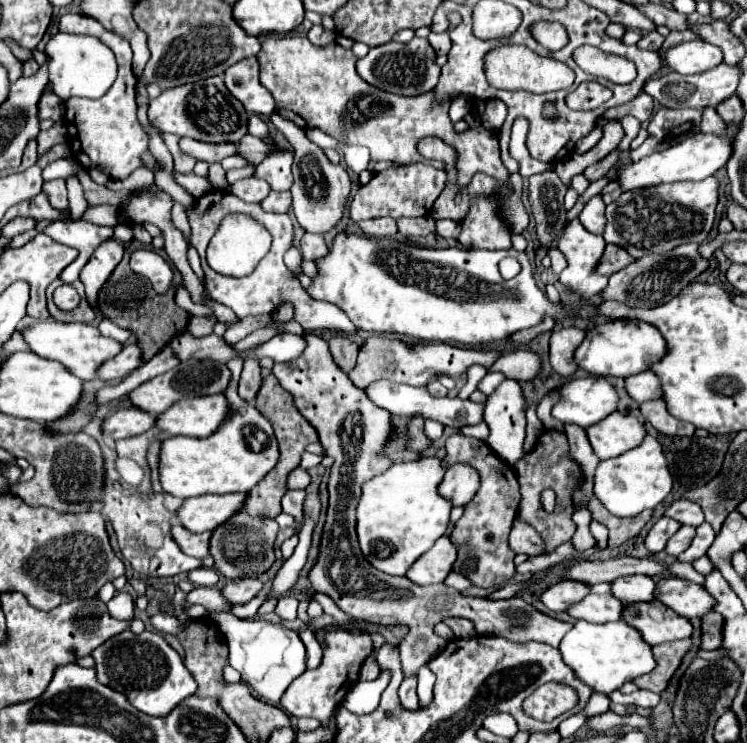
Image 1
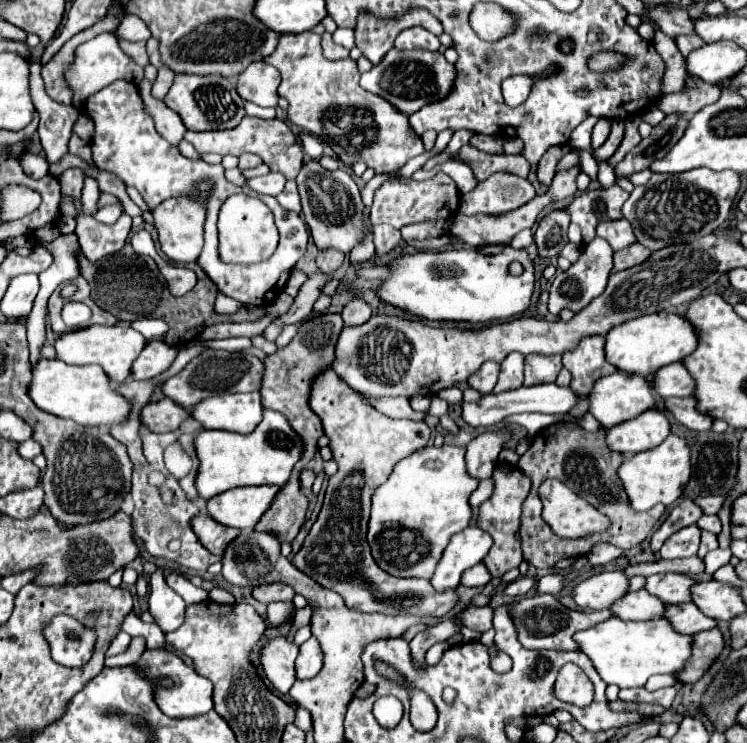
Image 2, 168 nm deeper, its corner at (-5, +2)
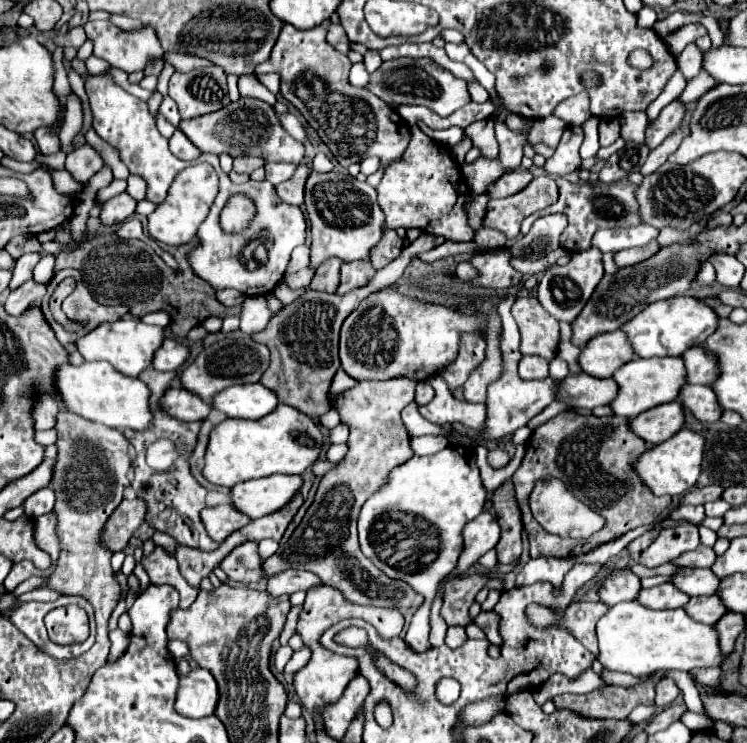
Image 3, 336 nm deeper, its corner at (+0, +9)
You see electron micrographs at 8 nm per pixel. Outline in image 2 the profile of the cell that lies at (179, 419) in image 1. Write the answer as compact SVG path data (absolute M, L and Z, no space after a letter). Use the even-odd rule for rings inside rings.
M224 393L200 401L190 417L196 419L202 429L222 429L234 433L250 433L262 415L260 393Z

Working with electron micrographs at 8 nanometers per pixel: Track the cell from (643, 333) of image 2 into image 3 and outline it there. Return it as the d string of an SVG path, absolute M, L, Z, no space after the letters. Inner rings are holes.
M677 296L669 300L659 300L649 304L639 316L627 322L627 328L621 328L631 336L631 346L641 358L651 356L681 356L685 350L703 344L717 328L719 316L713 308L693 296Z

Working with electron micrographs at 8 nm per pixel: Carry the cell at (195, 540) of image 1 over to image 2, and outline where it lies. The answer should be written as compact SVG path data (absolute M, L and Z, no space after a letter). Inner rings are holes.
M198 513L192 519L192 531L196 533L196 537L200 539L200 543L212 553L212 555L222 555L226 545L240 533L238 529L228 529L228 527L220 527L220 523L208 519L208 515Z

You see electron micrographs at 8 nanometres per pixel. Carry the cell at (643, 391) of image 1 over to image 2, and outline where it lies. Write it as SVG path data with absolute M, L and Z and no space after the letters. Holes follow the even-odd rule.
M670 363L656 371L654 389L660 397L690 397L692 395L692 377L684 371L682 363Z

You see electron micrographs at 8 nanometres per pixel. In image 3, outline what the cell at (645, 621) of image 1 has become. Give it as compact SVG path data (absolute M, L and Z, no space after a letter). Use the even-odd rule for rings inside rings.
M697 596L697 598L689 600L685 612L691 612L691 616L695 616L695 620L713 626L727 612L727 608L719 596Z

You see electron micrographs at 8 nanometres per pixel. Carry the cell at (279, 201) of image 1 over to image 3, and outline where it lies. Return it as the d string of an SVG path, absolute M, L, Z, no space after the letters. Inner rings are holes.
M299 164L295 176L291 180L285 180L283 184L277 186L277 194L287 202L287 204L303 204L303 194L305 194L305 182L307 176L311 174L311 168L305 164Z

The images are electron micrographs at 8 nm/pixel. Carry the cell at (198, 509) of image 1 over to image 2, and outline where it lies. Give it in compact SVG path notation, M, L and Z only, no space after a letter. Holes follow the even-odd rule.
M240 487L228 489L206 503L208 515L226 527L252 529L264 515L280 487Z

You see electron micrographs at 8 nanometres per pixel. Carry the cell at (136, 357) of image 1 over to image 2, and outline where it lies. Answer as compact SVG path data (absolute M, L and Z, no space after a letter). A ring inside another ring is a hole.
M152 339L144 345L142 353L136 357L130 375L134 379L152 379L162 371L166 371L176 359L176 355L178 355L176 347L168 347L166 343Z

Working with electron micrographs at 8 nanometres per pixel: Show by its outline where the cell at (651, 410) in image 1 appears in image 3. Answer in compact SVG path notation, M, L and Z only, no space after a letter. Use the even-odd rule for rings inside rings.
M689 384L679 400L685 404L687 410L693 412L693 416L701 422L717 422L723 414L723 408L717 400L717 394L713 392L711 386L699 386L699 384Z

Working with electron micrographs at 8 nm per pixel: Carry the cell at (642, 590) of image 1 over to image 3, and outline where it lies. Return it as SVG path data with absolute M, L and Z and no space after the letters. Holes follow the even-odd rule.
M681 568L673 576L673 584L679 584L689 596L713 596L719 588L719 576L705 568Z

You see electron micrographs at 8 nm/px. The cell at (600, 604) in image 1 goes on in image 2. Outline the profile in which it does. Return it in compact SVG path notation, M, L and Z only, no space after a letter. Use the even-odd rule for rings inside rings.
M646 591L626 593L616 603L612 603L610 613L624 621L644 621L644 619L660 619L664 613L664 603L660 599L648 595Z

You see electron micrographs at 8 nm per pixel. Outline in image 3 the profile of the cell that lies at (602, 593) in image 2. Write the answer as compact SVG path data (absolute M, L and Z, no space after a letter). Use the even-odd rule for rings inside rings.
M615 570L603 582L599 596L601 602L605 602L607 606L615 606L619 602L635 600L639 592L641 592L641 582L631 570Z

